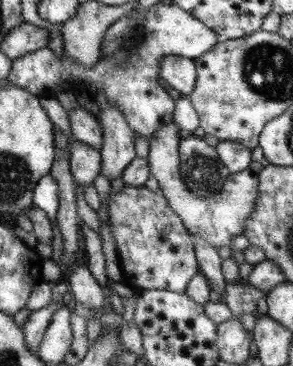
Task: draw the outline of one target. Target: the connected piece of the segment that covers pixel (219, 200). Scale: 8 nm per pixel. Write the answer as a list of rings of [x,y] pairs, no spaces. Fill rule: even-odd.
[[[173,122],[165,123],[161,129],[155,130],[154,135],[148,139],[149,152],[146,161],[153,179],[159,184],[159,191],[166,198],[169,206],[178,214],[185,224],[190,235],[195,235],[210,247],[218,250],[221,246],[229,246],[229,240],[233,235],[240,235],[246,229],[247,217],[258,201],[258,180],[257,175],[262,169],[259,162],[251,162],[246,170],[230,174],[223,183],[221,190],[213,195],[197,197],[188,191],[178,175],[179,159],[178,144],[180,130]]]

